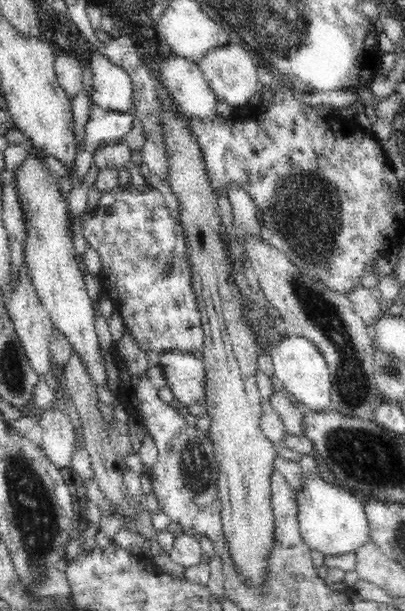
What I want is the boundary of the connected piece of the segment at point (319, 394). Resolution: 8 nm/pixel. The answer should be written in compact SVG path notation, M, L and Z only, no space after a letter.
M286 336L272 347L270 357L276 378L288 392L292 392L307 408L315 412L330 409L332 381L329 364L312 341L302 337Z

